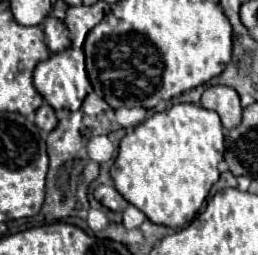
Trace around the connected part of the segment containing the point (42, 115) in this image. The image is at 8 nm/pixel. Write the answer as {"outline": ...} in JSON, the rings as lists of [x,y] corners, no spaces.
{"outline":[[[42,103],[40,109],[36,111],[36,125],[44,131],[52,131],[58,125],[58,119],[54,115],[54,109],[48,103]]]}

